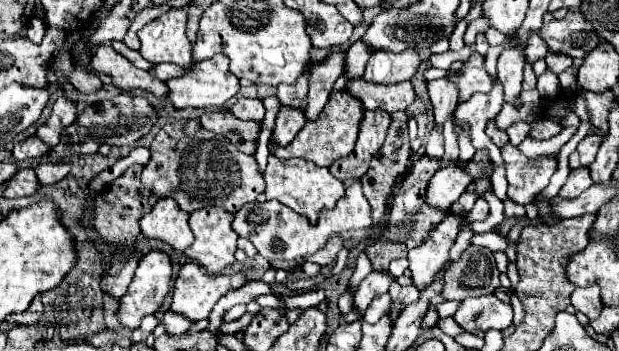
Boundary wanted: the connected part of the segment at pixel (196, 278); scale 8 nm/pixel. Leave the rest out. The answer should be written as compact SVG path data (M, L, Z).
M195 262L181 266L179 276L173 284L173 302L171 312L185 316L191 322L203 320L211 314L213 306L229 290L235 290L245 284L243 274L221 276L205 274Z

